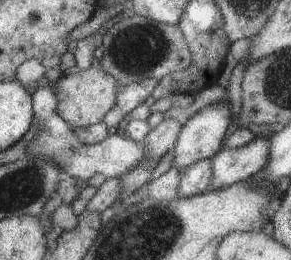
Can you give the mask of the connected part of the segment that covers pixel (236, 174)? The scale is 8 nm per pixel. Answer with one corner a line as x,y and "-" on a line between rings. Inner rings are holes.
254,135
245,146
223,148
211,158
212,175
210,188
229,186
245,181
261,172
268,163
270,135

